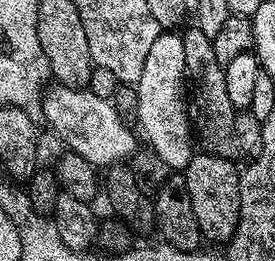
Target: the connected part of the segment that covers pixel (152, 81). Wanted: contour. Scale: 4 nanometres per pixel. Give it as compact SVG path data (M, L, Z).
M165 30L154 41L154 46L150 48L150 54L146 57L146 66L142 69L142 77L134 84L138 95L138 117L140 118L139 130L144 130L144 135L148 138L147 146L152 152L166 161L173 172L183 172L188 166L194 154L194 132L188 117L189 100L186 98L186 56L182 49L182 34L175 30Z

